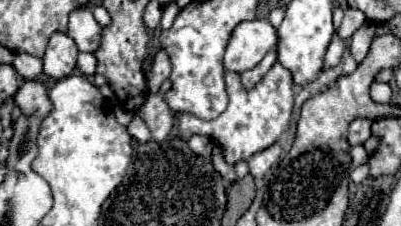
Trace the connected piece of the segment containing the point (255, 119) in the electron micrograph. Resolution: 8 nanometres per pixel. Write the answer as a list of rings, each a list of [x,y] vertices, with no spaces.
[[[275,63],[253,89],[245,89],[239,73],[235,71],[225,71],[225,85],[229,91],[227,109],[211,121],[203,121],[195,115],[183,113],[179,115],[179,131],[183,139],[189,139],[191,135],[211,137],[223,149],[225,159],[235,165],[237,161],[247,161],[251,155],[267,149],[281,137],[281,133],[287,131],[293,111],[293,77],[281,63]]]

